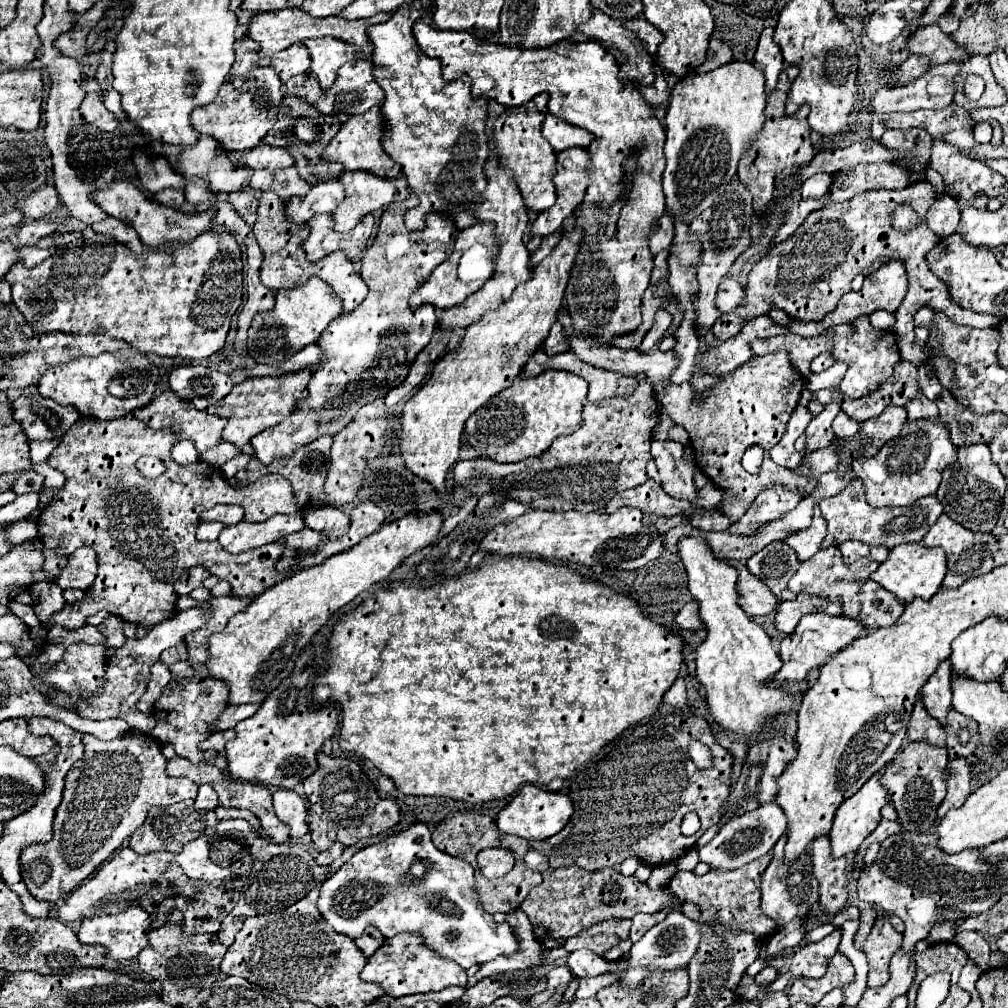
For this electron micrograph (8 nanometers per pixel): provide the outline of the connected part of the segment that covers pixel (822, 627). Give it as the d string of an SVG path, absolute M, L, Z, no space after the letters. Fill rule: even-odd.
M824 612L818 614L806 614L796 630L786 636L780 642L780 658L782 658L782 668L772 676L776 682L790 682L790 680L802 680L808 670L824 666L836 652L840 652L844 646L848 646L854 638L864 636L866 630L862 628L860 622L846 618L846 616L828 616Z

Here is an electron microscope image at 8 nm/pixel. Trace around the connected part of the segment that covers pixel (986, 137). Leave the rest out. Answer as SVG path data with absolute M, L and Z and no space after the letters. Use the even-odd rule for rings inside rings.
M976 122L976 126L974 126L974 140L978 144L984 144L984 142L990 142L990 138L992 138L990 122Z

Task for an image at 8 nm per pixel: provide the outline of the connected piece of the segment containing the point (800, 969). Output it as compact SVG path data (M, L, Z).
M840 930L832 932L820 942L812 942L802 946L794 956L790 964L792 976L806 976L806 978L820 978L826 974L826 968L836 954L840 944Z

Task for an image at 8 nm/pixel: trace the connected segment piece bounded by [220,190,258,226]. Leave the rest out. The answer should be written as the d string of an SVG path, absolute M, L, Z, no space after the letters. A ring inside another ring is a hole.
M240 190L240 192L230 192L230 194L220 194L222 200L228 200L234 204L236 212L250 224L254 225L256 222L256 208L258 208L258 200L246 192L246 190Z

